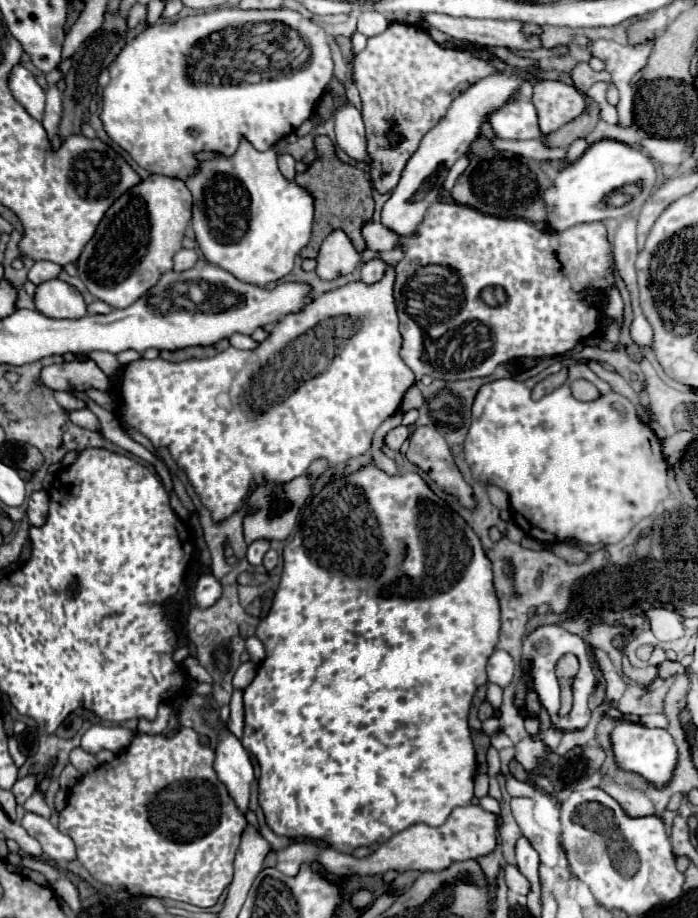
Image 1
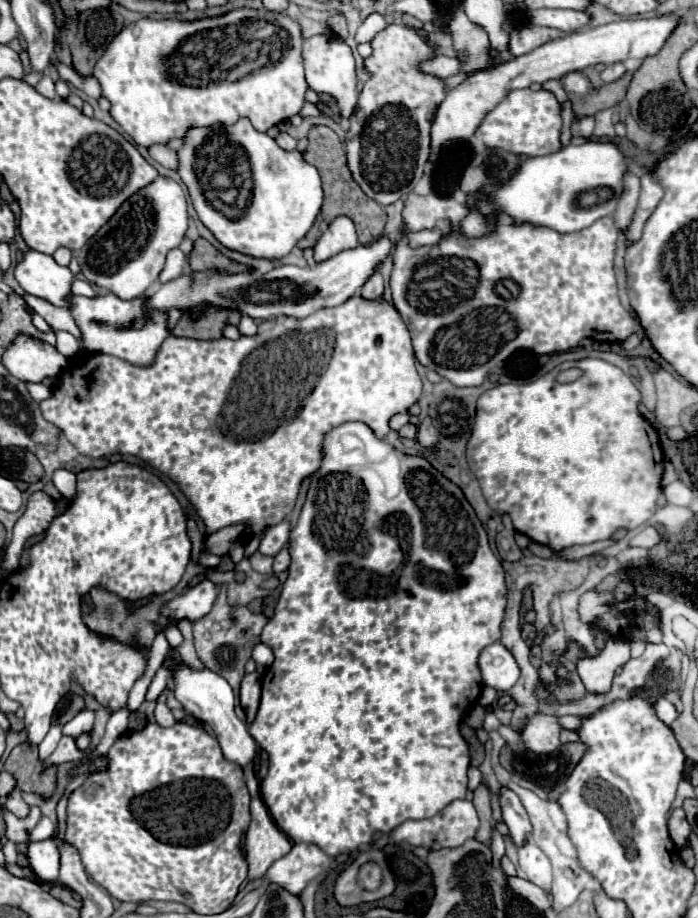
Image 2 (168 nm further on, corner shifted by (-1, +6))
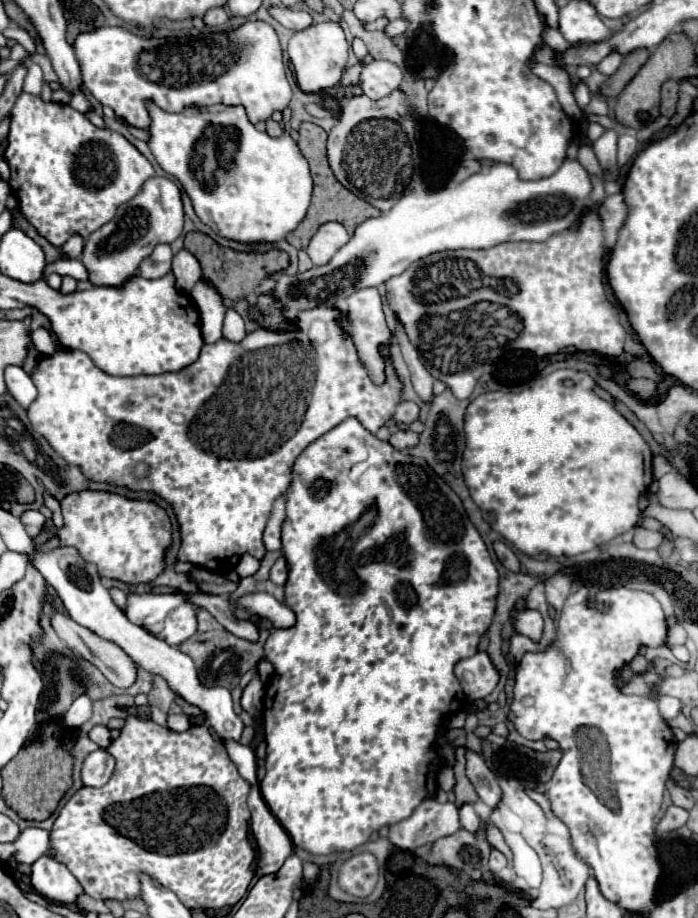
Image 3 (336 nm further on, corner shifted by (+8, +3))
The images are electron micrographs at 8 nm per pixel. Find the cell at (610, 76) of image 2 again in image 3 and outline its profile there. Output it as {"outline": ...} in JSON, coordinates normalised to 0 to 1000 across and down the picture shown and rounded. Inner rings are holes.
{"outline":[[[878,56],[878,58],[872,58],[872,60],[870,60],[858,71],[855,71],[855,75],[858,75],[861,80],[867,80],[867,82],[878,82],[878,80],[884,77],[884,73],[890,71],[890,66],[893,66],[890,58]]]}

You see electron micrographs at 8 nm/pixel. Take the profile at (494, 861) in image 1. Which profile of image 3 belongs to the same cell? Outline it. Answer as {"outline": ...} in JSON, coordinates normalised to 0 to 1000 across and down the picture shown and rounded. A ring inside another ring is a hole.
{"outline":[[[655,829],[652,831],[652,875],[655,877],[663,877],[666,873],[683,873],[683,864],[678,859],[678,855],[672,855],[672,849],[666,846],[666,836],[663,836],[663,829]]]}

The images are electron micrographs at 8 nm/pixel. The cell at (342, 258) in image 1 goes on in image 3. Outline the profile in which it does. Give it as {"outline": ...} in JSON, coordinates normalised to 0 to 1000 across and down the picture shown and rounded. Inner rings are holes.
{"outline":[[[466,243],[460,245],[460,249],[448,256],[443,269],[440,269],[440,278],[446,280],[451,291],[468,289],[477,278],[500,263],[500,254],[494,252],[494,247],[489,243]]]}

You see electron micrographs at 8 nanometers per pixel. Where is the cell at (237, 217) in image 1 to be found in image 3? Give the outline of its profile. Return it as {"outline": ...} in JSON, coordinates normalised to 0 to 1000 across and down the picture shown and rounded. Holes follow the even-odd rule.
{"outline":[[[219,110],[208,114],[216,127],[216,167],[236,188],[259,197],[279,232],[308,254],[345,265],[391,265],[434,241],[448,197],[437,171],[411,145],[385,149],[368,143],[345,114],[277,114],[259,123],[239,123]]]}

